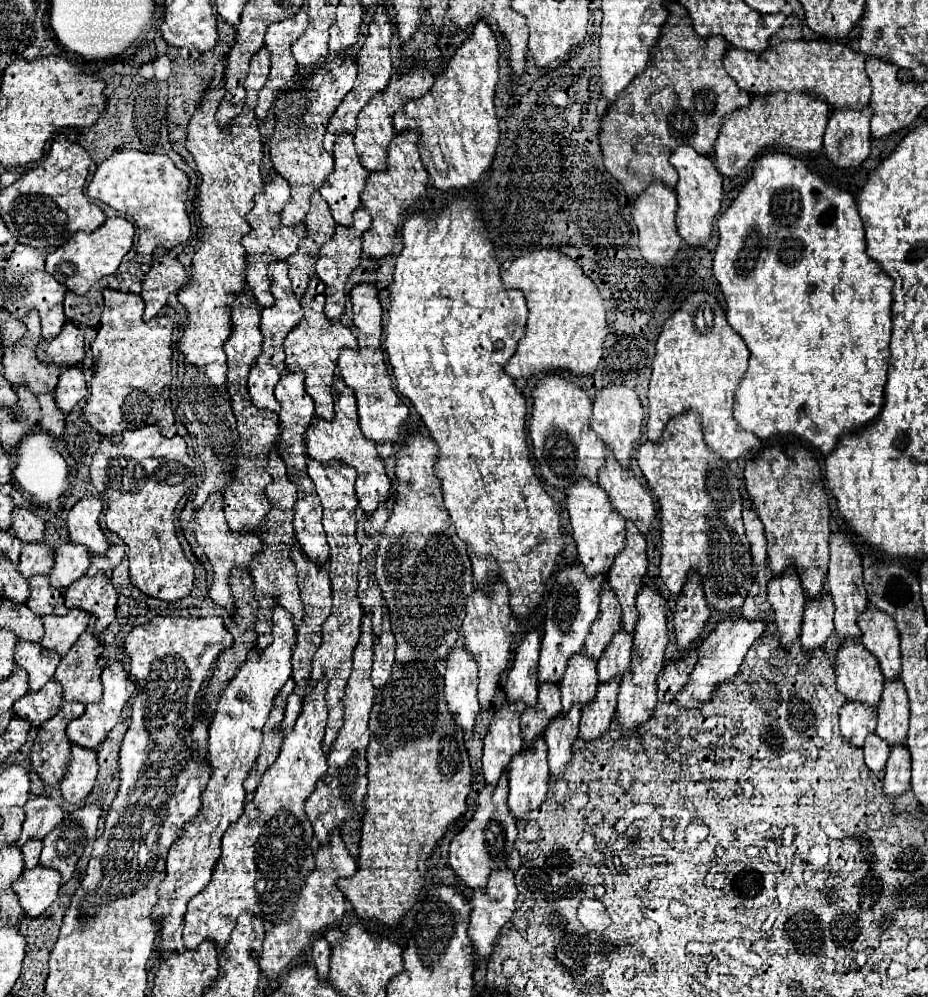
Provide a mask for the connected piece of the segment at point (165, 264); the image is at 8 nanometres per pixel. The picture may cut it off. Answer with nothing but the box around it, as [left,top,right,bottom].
[140,257,188,321]

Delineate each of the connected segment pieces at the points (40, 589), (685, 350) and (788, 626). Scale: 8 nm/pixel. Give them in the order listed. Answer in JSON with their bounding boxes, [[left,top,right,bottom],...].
[[28,575,68,617],[646,293,760,461],[768,569,804,647]]

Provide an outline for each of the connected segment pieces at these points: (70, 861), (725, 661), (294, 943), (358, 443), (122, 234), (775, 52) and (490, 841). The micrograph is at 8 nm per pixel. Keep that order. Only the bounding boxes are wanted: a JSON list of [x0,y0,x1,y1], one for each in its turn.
[[40,805,100,883],[676,617,766,709],[260,833,356,979],[304,377,390,515],[46,217,136,295],[724,41,870,109],[450,769,516,889]]

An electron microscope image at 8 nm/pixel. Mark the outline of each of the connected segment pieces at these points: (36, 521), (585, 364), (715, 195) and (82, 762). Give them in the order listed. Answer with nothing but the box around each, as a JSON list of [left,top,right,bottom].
[[12,507,44,543],[502,249,606,379],[670,145,722,243],[60,745,98,803]]

